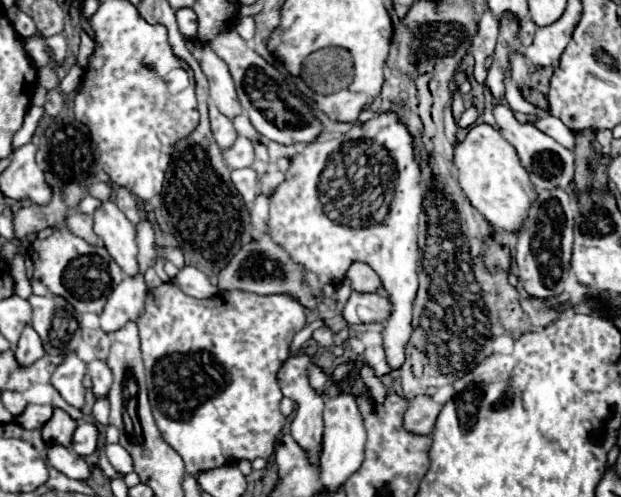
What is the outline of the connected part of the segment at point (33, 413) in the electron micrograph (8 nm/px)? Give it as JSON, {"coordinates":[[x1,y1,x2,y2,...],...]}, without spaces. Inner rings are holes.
{"coordinates":[[28,404,26,410,16,418,22,428,42,428,52,418,54,406,50,404]]}

